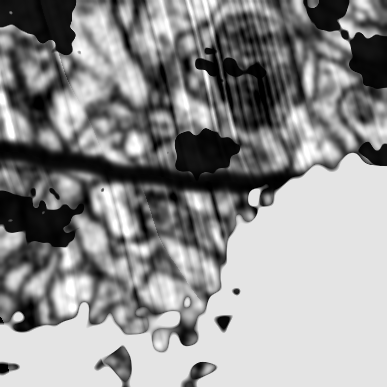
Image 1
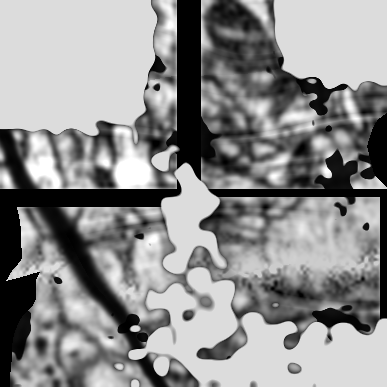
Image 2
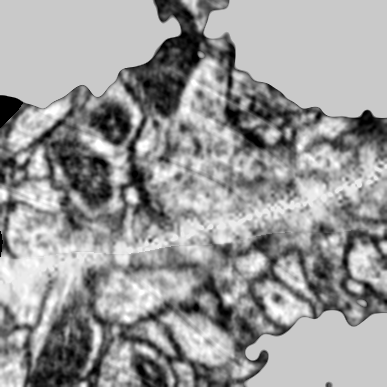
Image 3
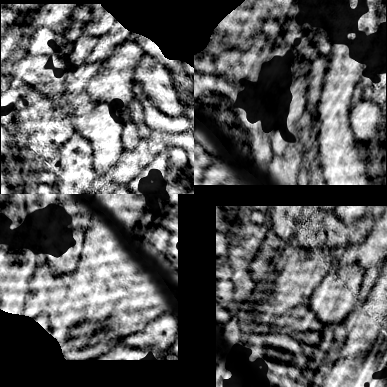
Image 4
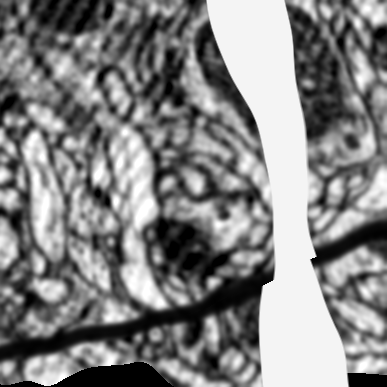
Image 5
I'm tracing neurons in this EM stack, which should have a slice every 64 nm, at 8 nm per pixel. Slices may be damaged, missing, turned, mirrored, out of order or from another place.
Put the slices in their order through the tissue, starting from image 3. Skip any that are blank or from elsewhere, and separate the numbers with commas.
3, 1, 4, 5, 2

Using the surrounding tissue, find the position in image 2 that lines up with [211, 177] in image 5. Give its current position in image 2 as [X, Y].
[216, 163]

